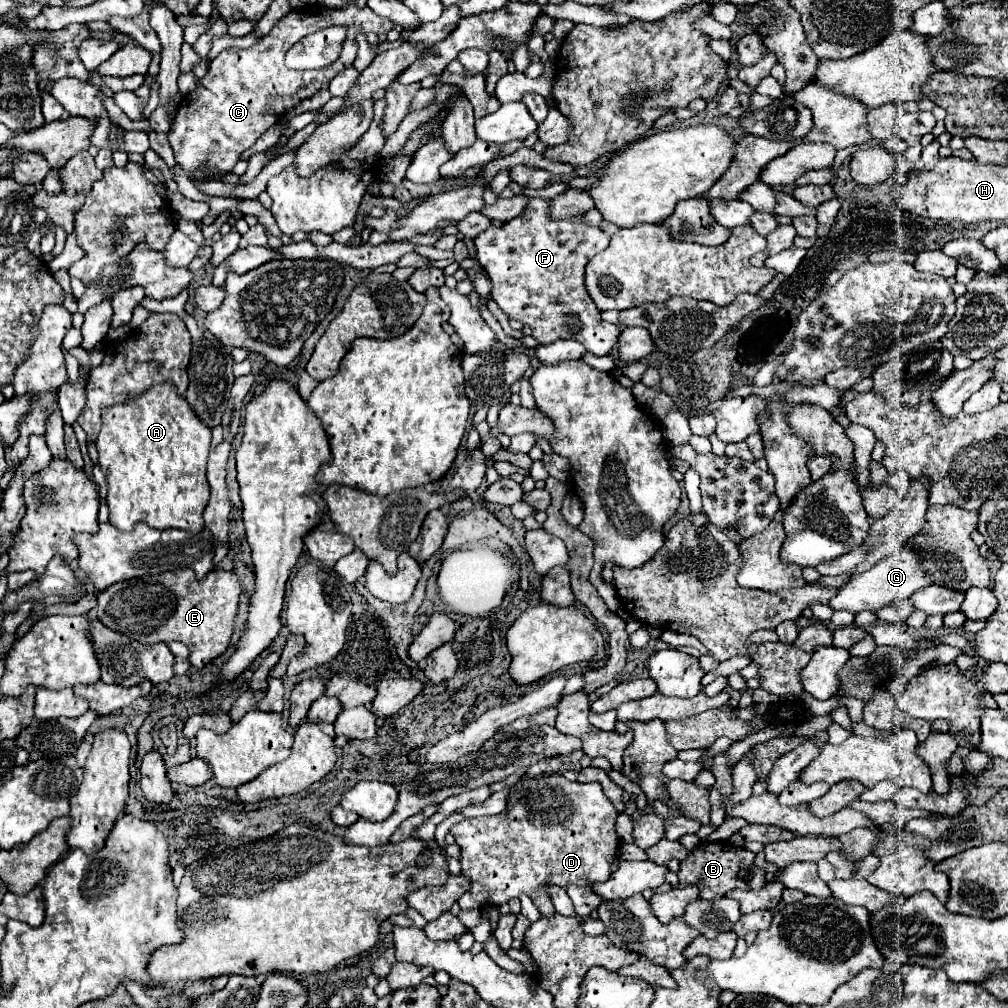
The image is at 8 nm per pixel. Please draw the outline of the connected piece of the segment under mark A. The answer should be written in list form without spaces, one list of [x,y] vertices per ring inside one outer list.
[[[162,382],[148,388],[136,398],[106,406],[102,410],[102,428],[98,436],[98,464],[108,480],[110,524],[120,530],[132,530],[136,522],[146,522],[154,528],[180,528],[198,534],[204,526],[202,510],[208,504],[206,458],[210,450],[210,428],[188,406],[186,398],[176,392],[176,386]]]

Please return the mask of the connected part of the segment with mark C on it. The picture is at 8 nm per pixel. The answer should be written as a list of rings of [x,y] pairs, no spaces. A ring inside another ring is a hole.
[[[348,2],[344,10],[330,12],[328,8],[318,6],[318,10],[312,8],[312,10],[290,12],[282,16],[274,24],[270,34],[262,36],[254,46],[244,50],[242,48],[222,50],[208,64],[208,72],[200,80],[198,90],[194,94],[184,96],[184,100],[178,106],[176,118],[168,132],[168,142],[174,150],[176,162],[184,170],[216,168],[220,172],[230,172],[238,162],[240,154],[246,148],[250,148],[260,138],[260,134],[264,134],[270,126],[274,126],[280,114],[290,112],[302,100],[314,96],[322,88],[328,88],[330,78],[334,78],[336,72],[340,72],[344,66],[350,66],[354,62],[358,33],[387,34],[393,28],[393,22],[376,15],[368,6],[358,8],[354,2]],[[328,26],[346,28],[346,40],[344,40],[340,58],[336,62],[324,68],[302,70],[302,72],[296,72],[284,66],[284,54],[300,38]]]

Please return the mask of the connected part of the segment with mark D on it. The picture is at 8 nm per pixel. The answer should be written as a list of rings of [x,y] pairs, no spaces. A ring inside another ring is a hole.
[[[534,778],[530,784],[530,802],[518,792],[512,792],[508,808],[496,816],[464,818],[450,828],[450,834],[460,846],[462,874],[472,880],[472,886],[458,904],[462,910],[498,906],[510,898],[528,894],[542,914],[552,914],[548,894],[540,892],[544,884],[578,884],[590,886],[596,880],[608,880],[610,866],[618,858],[618,836],[614,830],[616,808],[604,796],[600,784],[572,782],[564,788],[556,780]],[[570,804],[570,818],[560,820],[558,812]]]

